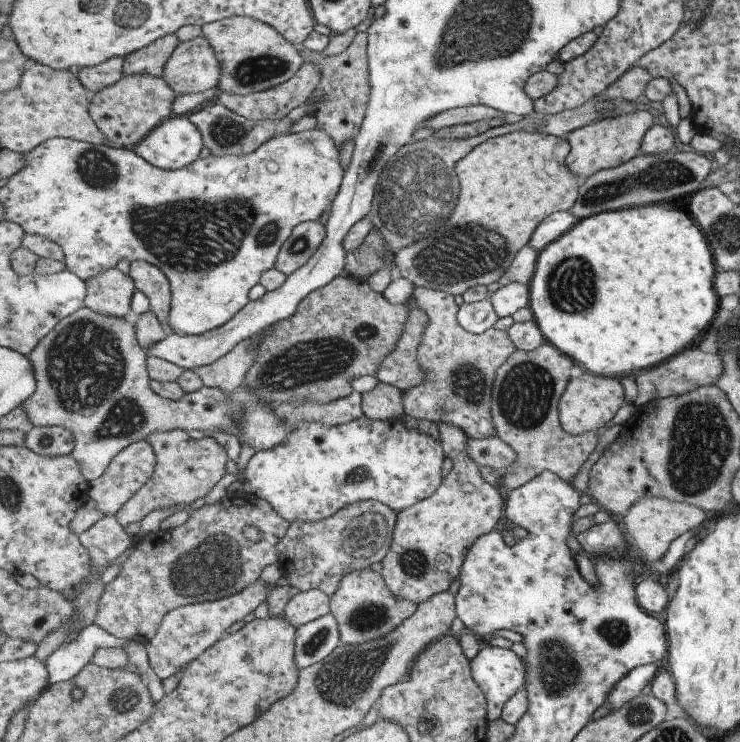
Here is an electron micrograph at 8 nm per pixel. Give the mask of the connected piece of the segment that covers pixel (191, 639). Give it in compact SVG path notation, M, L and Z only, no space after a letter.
M261 579L253 581L241 592L205 603L185 605L171 611L163 619L158 634L145 644L149 664L160 680L173 676L181 666L189 665L191 661L199 658L208 648L211 648L218 640L227 635L227 630L241 622L245 616L255 612L263 602L267 602L269 595L277 588L275 585L267 586Z

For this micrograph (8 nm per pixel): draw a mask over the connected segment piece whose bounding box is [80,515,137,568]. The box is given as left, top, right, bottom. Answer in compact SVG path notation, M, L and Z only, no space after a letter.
M107 515L82 532L80 539L92 556L92 568L97 568L125 554L137 538L126 531L115 515Z

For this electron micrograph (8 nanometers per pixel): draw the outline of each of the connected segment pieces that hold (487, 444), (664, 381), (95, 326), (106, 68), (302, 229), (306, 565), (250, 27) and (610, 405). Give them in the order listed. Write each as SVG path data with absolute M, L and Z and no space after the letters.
M498 436L486 439L471 439L468 453L480 466L490 466L504 473L517 462L517 453Z
M685 348L685 350L670 356L665 362L635 372L632 375L637 387L637 396L633 404L638 407L649 403L653 399L678 396L681 393L694 391L702 386L713 385L721 376L722 368L723 363L719 354L705 353L697 348Z
M87 306L81 307L78 311L67 316L66 319L61 320L61 322L59 322L59 324L57 324L57 326L55 326L55 328L53 328L53 330L42 340L42 342L35 347L35 350L29 357L30 361L34 364L34 374L36 376L37 384L34 394L22 404L22 408L27 411L27 414L30 416L34 425L39 427L43 425L61 426L71 432L74 432L74 435L76 436L76 447L73 455L79 461L83 474L90 482L98 479L100 476L103 476L107 467L110 466L114 458L121 451L125 451L130 444L142 441L143 439L148 440L149 436L154 433L167 433L177 429L184 431L187 430L187 432L191 432L191 430L201 430L206 432L206 434L208 432L209 436L212 436L211 432L222 430L236 436L238 440L247 442L250 446L254 447L255 452L257 452L267 450L276 447L278 444L284 443L288 439L289 434L299 426L298 422L298 424L293 427L286 427L282 422L282 418L280 419L274 413L275 408L263 403L250 391L251 387L249 386L241 386L240 390L237 390L237 392L230 397L228 397L220 388L209 388L205 386L201 390L183 395L183 398L179 400L171 400L167 397L161 396L158 392L155 392L151 386L152 378L150 377L150 372L148 371L147 366L149 354L139 342L134 317L133 319L126 319L123 317L107 316L106 314L94 311L92 308Z
M115 57L107 62L99 63L97 66L83 67L76 73L93 96L101 89L119 82L124 77L124 57Z
M305 221L298 224L283 244L275 268L289 276L298 268L305 266L326 236L326 226L319 221Z
M361 501L350 504L349 507L330 516L329 519L318 523L292 522L290 530L287 531L287 534L278 544L281 556L278 562L279 570L283 572L282 576L286 575L288 577L289 584L300 591L321 589L331 597L337 592L340 580L347 573L357 569L366 569L375 562L382 562L383 564L383 560L390 554L397 519L398 512L390 506L379 501Z
M229 17L206 24L202 36L210 41L221 64L217 87L223 93L250 95L269 90L293 78L305 64L302 47L285 40L275 27L251 17Z
M586 371L582 375L570 378L559 403L560 423L568 433L574 435L582 435L589 431L597 432L611 420L611 416L619 410L621 402L623 390L618 378Z

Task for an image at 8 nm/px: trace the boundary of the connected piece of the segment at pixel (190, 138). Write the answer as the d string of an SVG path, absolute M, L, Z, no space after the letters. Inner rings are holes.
M172 115L152 130L135 150L151 164L175 170L197 161L205 146L202 132L189 116Z

